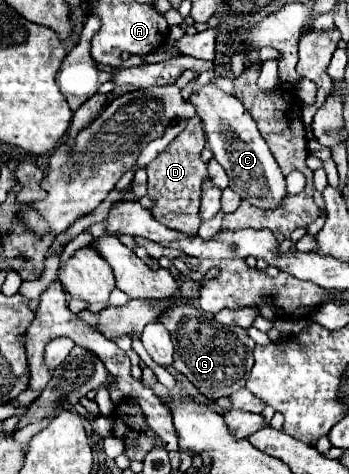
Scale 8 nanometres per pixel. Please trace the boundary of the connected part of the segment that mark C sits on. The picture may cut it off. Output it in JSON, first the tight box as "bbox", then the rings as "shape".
{"bbox":[189,84,287,210],"shape":[[[205,84],[199,94],[191,96],[189,102],[197,108],[197,116],[203,120],[209,148],[213,150],[217,162],[225,168],[229,176],[229,186],[249,204],[273,210],[281,206],[281,200],[287,196],[285,176],[275,162],[273,154],[267,148],[267,142],[261,138],[255,122],[245,112],[243,104],[231,94],[221,92],[215,84]]]}

